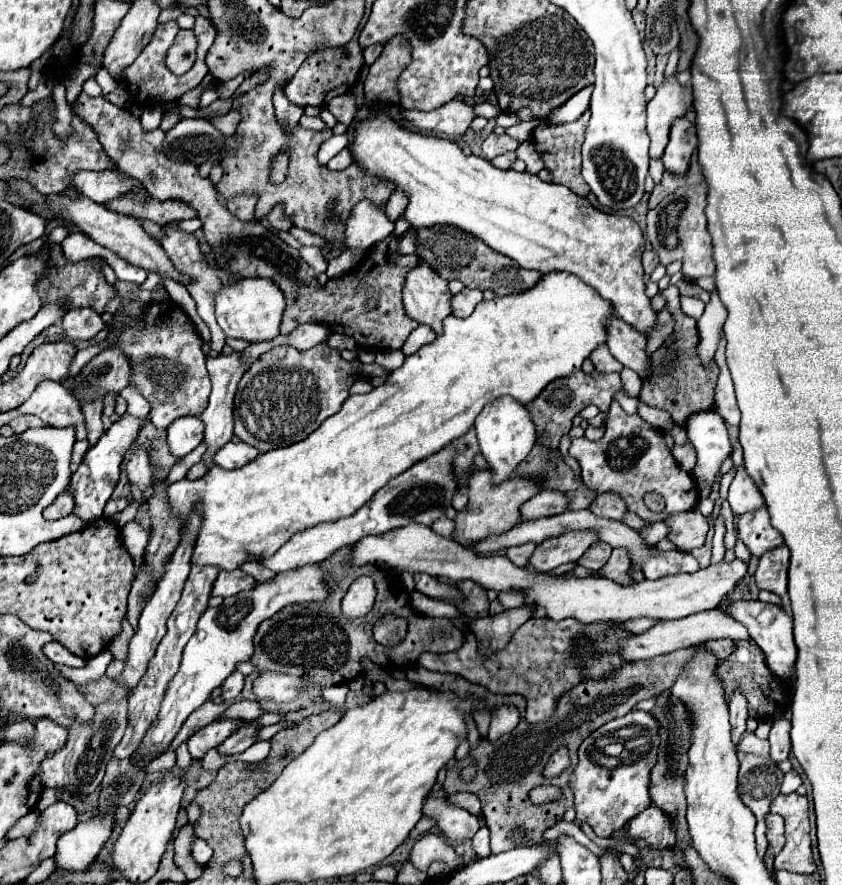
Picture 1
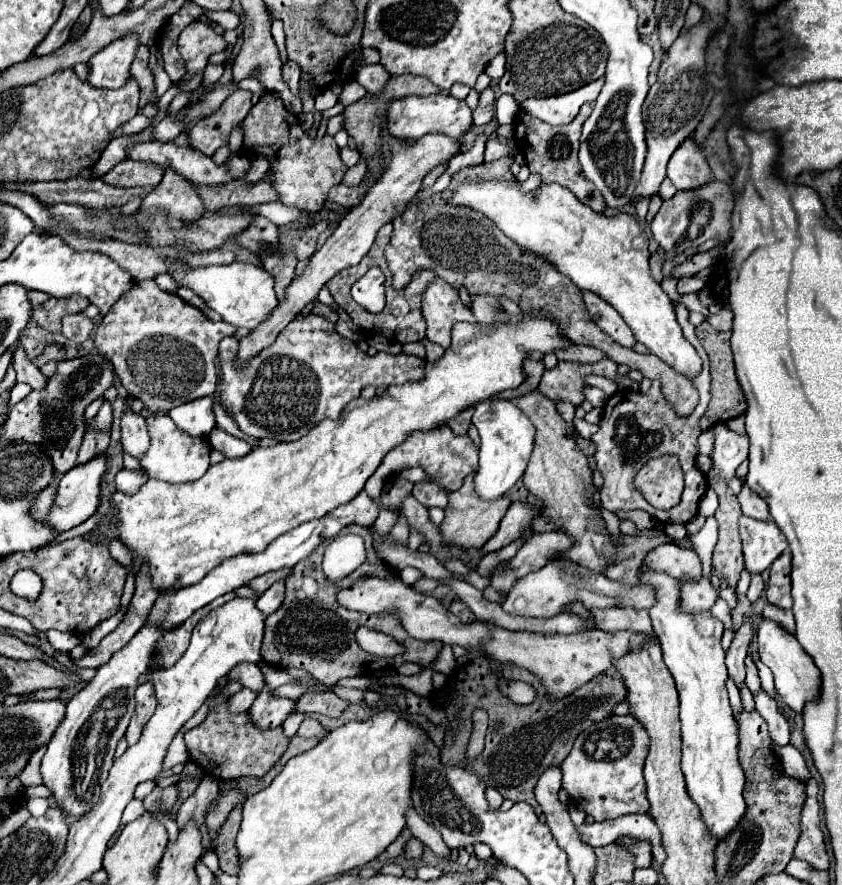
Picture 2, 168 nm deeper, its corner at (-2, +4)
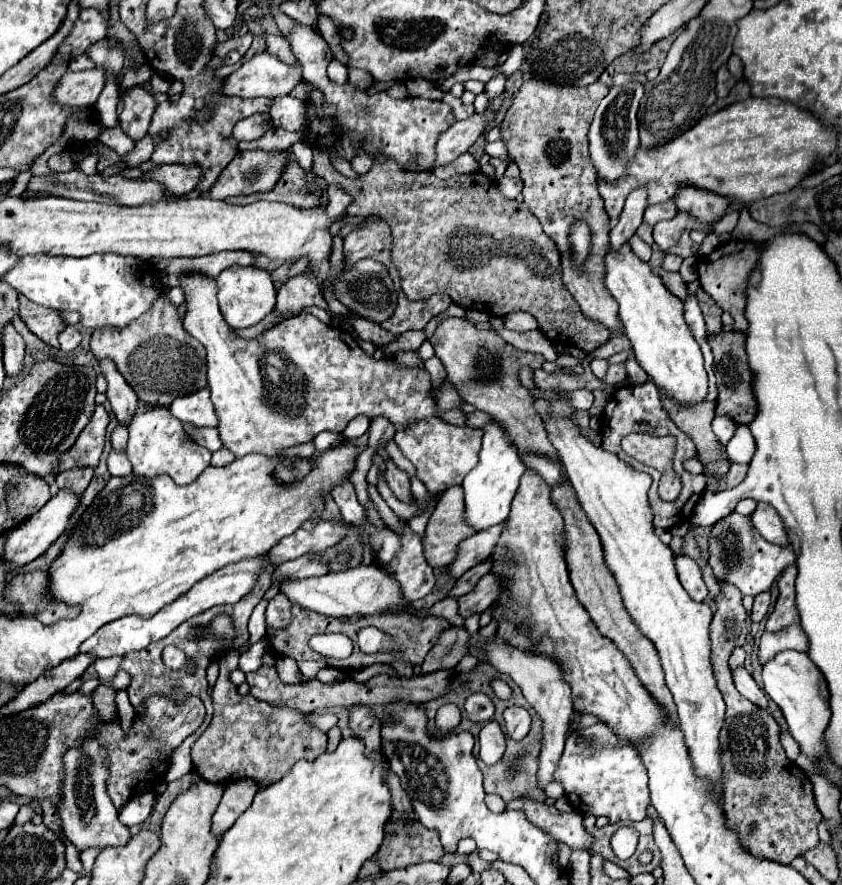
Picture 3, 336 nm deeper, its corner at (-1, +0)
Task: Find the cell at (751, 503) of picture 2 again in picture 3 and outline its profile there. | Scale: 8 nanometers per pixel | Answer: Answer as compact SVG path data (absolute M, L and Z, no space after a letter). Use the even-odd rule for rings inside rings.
M760 502L756 506L756 510L752 512L750 520L752 520L754 528L762 534L762 538L766 538L766 540L770 540L774 544L788 546L788 538L786 538L786 532L784 532L782 518L778 516L778 512L772 506Z

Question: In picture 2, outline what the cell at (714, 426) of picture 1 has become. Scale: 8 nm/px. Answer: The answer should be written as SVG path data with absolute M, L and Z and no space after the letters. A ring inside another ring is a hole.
M717 424L715 430L715 448L711 452L713 468L707 474L713 478L713 474L719 474L727 478L729 488L739 494L743 482L735 476L735 468L749 456L749 438L747 434L737 434L729 430L725 424Z

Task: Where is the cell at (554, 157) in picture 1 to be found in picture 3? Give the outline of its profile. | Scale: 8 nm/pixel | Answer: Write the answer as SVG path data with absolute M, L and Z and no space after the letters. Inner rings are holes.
M526 80L520 92L514 96L512 106L506 110L500 122L502 140L508 146L510 158L518 164L524 180L524 204L540 220L544 232L558 244L562 254L564 284L580 304L584 316L610 328L612 334L622 334L622 322L618 318L618 304L612 300L602 284L604 278L604 254L608 250L608 226L610 218L604 212L604 200L598 194L596 172L588 160L588 126L600 104L608 94L608 86L594 82L586 88L562 88L540 80ZM574 220L586 220L592 228L592 256L586 260L586 274L578 276L572 270L568 254L568 228Z

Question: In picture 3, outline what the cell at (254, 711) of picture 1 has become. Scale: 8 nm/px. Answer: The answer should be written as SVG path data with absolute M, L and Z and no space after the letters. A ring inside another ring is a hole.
M282 658L276 662L276 670L280 670L280 680L286 684L300 684L300 670L292 658Z

